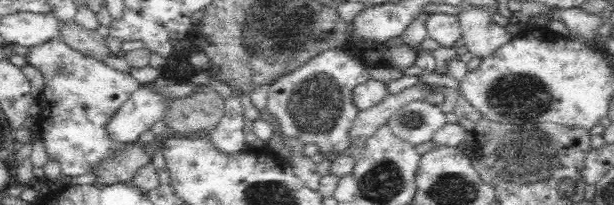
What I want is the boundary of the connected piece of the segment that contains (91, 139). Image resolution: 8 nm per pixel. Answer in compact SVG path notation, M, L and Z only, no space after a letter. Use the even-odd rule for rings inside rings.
M57 37L29 46L26 58L27 64L40 70L44 78L44 89L37 99L42 107L42 113L37 117L38 129L49 159L61 165L62 175L75 177L87 174L104 155L111 155L126 146L109 142L105 138L104 127L108 119L142 86L131 74L81 54Z

